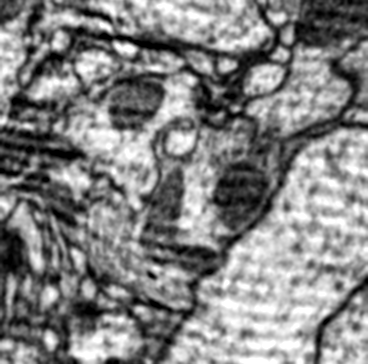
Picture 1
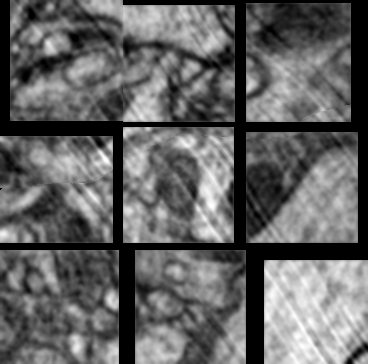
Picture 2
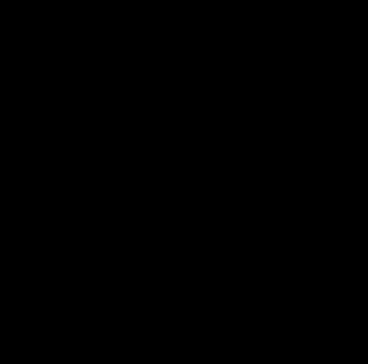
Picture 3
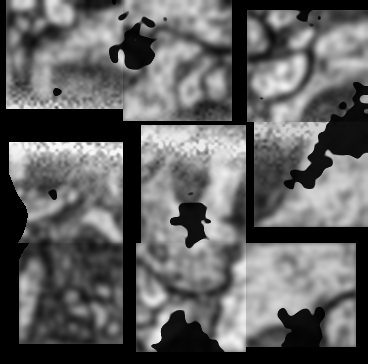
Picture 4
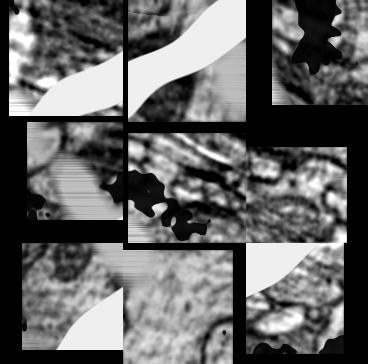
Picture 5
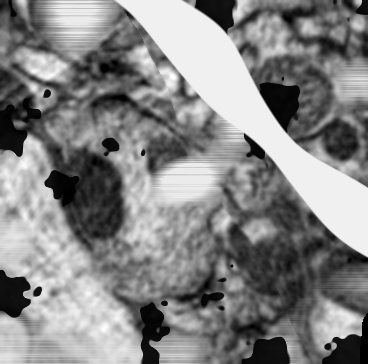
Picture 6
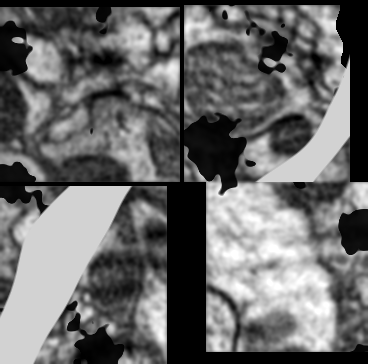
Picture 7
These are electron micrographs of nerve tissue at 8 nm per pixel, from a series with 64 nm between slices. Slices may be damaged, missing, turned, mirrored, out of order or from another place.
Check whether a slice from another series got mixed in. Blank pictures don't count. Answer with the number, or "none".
none

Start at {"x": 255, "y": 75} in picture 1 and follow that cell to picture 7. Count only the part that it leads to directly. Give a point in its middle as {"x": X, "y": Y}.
{"x": 37, "y": 59}

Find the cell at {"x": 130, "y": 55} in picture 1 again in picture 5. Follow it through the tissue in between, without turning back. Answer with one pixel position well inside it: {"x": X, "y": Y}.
{"x": 337, "y": 200}

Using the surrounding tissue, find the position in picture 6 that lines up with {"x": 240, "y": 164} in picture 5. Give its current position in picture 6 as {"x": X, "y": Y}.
{"x": 86, "y": 49}

